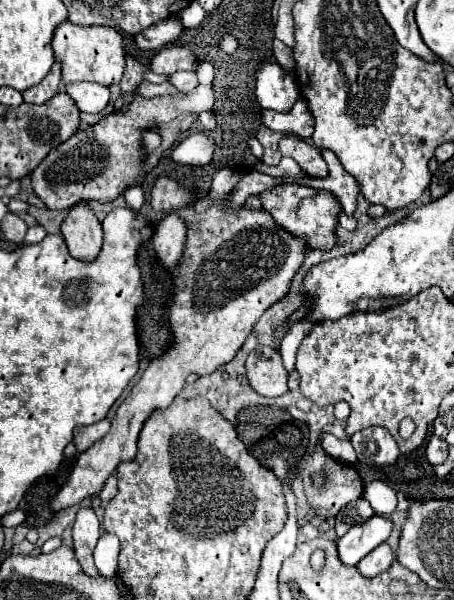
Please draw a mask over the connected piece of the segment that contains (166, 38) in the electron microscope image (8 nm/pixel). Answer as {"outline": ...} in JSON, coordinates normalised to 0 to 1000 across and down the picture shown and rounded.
{"outline":[[[368,30],[341,43],[328,43],[315,53],[297,57],[297,73],[311,83],[350,83],[350,80],[385,70],[385,63],[394,63],[399,53],[403,53],[399,33],[394,30]]]}

